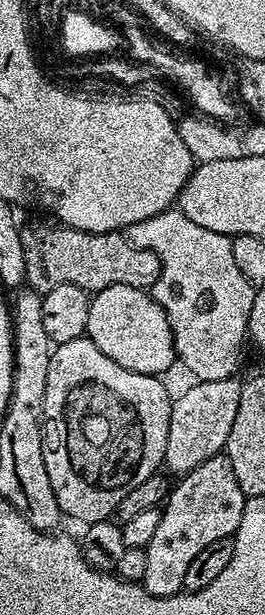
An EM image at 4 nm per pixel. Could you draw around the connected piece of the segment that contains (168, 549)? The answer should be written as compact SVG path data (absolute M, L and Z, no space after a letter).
M223 452L211 456L211 460L203 460L190 474L180 475L163 503L161 519L154 524L153 535L144 543L147 568L140 585L151 592L151 596L160 598L182 593L183 576L187 576L191 560L195 560L207 544L232 538L237 533L239 520L243 520L245 499L235 468L231 468L231 460Z

